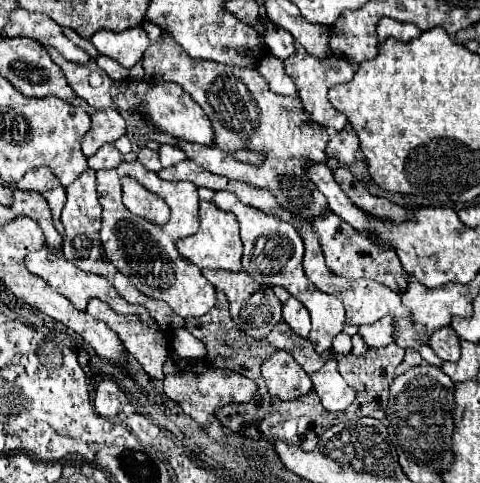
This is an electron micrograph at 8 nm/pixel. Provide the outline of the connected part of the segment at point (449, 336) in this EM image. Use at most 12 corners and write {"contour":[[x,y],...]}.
{"contour":[[449,326],[435,330],[429,346],[443,361],[461,354],[459,338]]}

